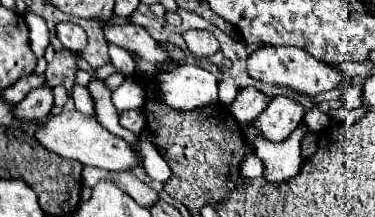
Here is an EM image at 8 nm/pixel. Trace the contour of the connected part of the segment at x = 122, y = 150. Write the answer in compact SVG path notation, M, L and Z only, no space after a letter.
M63 110L59 116L51 116L45 124L41 124L41 132L37 132L37 140L51 152L57 152L61 158L77 160L81 164L97 166L103 170L123 172L141 166L141 160L131 144L105 130L95 116L85 116L77 110Z

